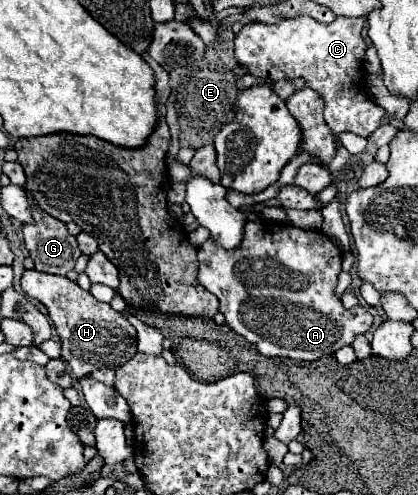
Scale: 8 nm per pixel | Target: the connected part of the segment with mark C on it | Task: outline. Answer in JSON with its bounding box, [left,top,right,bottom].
[234,17,384,137]

